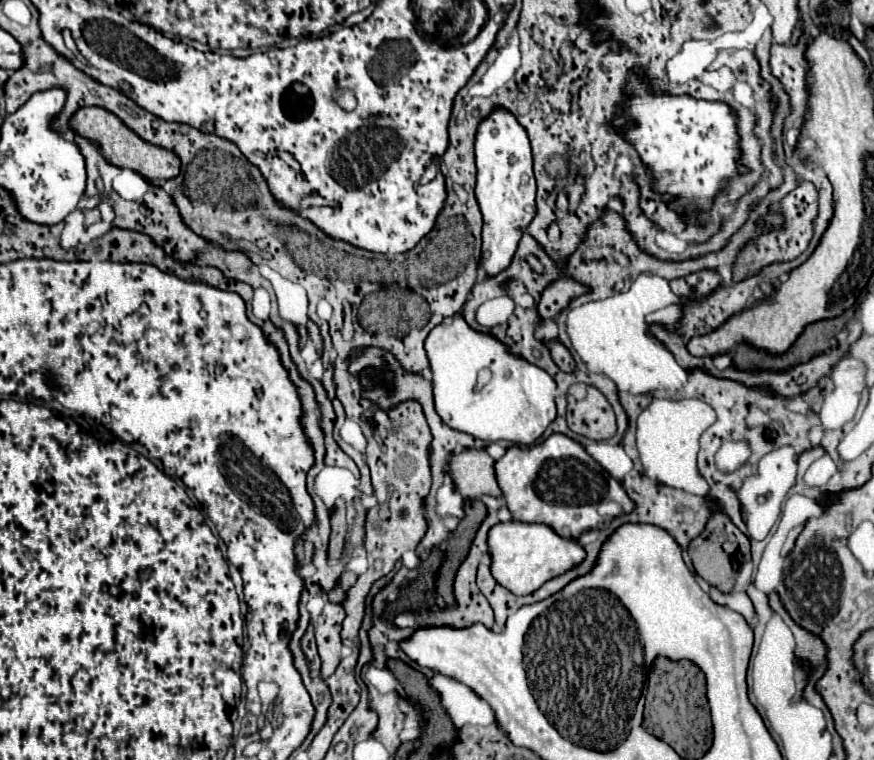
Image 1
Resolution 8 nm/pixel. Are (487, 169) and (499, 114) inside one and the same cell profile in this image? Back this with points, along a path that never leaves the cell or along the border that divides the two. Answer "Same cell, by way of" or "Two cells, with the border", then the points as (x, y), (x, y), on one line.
Same cell, by way of (490, 151), (500, 141)

